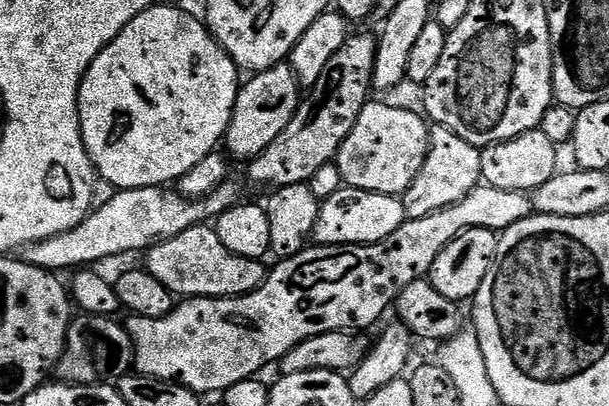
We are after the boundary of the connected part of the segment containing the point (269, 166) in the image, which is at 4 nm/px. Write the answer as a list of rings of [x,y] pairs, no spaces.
[[[351,34],[336,49],[334,56],[324,65],[324,73],[320,73],[320,81],[309,88],[310,95],[299,102],[292,121],[264,149],[264,153],[257,159],[249,160],[250,179],[258,187],[277,189],[284,185],[300,185],[309,183],[312,173],[324,165],[335,162],[338,158],[340,145],[344,145],[344,137],[352,133],[352,125],[356,125],[356,117],[364,109],[364,105],[371,98],[372,69],[376,61],[377,38],[371,35]]]

